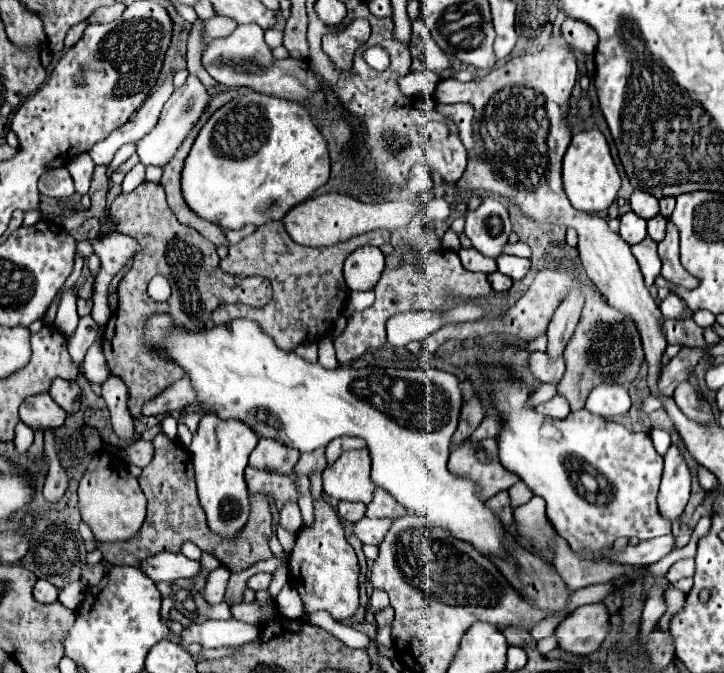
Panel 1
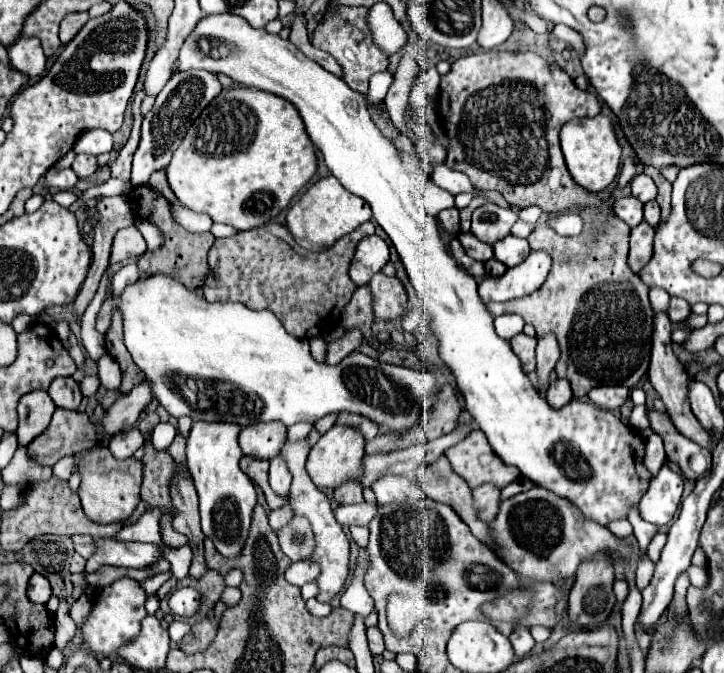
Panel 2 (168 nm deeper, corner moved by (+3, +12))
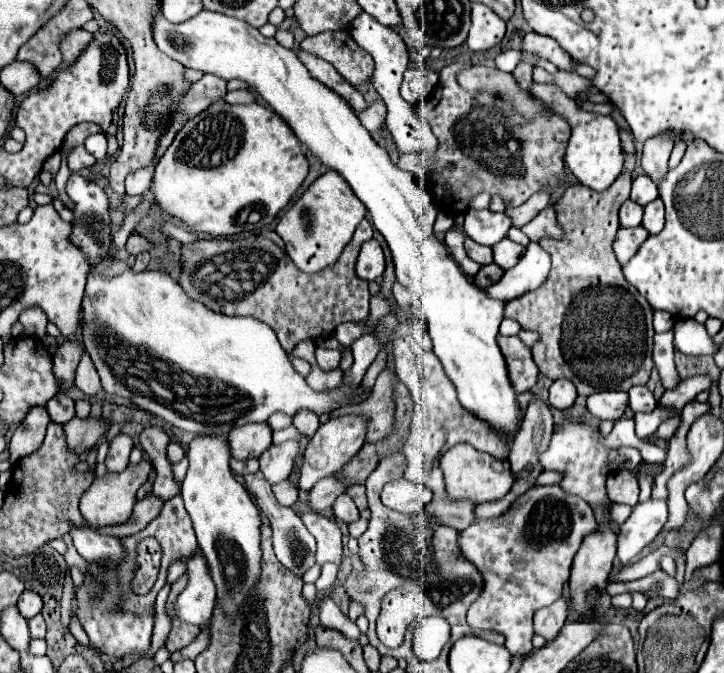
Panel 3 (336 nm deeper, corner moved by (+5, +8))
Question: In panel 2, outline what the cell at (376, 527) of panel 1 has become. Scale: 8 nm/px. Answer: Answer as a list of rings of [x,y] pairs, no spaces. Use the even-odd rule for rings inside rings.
[[[340,504],[336,508],[336,520],[340,524],[352,526],[352,524],[360,524],[360,526],[368,526],[368,522],[376,516],[376,506],[372,504]]]

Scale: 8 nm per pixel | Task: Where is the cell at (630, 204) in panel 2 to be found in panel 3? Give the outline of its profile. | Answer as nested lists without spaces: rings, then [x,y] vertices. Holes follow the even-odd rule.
[[[626,200],[620,208],[620,226],[634,228],[640,226],[640,222],[642,222],[642,206],[632,200]]]

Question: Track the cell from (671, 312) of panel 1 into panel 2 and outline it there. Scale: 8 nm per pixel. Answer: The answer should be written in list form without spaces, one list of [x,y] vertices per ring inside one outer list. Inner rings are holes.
[[[672,298],[670,300],[670,308],[668,308],[668,318],[676,324],[680,320],[684,320],[690,314],[690,306],[684,304],[680,298]]]

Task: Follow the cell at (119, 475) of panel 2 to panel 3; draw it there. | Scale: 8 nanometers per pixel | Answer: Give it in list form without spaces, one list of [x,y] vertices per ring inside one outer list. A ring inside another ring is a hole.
[[[142,460],[140,464],[128,464],[126,470],[122,472],[106,472],[104,476],[96,476],[92,486],[82,494],[80,500],[80,514],[90,526],[114,526],[114,524],[124,524],[132,508],[136,504],[136,492],[138,488],[146,482],[150,472],[150,462]]]

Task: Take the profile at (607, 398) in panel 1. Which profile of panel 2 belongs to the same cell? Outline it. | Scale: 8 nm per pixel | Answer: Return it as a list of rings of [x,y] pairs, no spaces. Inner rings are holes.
[[[598,386],[592,388],[592,392],[588,392],[588,398],[594,406],[616,412],[628,400],[628,394],[630,390],[624,386]]]

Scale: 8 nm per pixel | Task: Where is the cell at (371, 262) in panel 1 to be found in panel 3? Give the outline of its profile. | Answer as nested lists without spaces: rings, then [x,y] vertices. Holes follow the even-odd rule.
[[[374,238],[362,244],[362,250],[356,262],[356,274],[366,282],[378,280],[384,274],[384,252]]]

